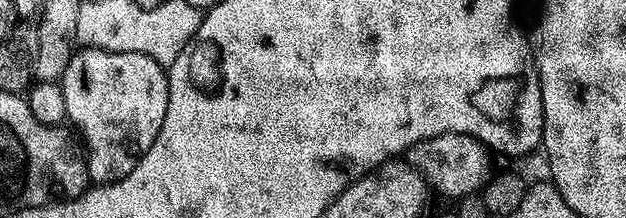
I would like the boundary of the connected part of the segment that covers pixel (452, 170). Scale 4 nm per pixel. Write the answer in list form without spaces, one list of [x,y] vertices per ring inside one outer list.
[[[446,133],[433,139],[425,139],[408,149],[405,157],[410,164],[422,173],[428,186],[443,197],[462,199],[478,194],[492,176],[492,154],[482,141],[464,133]]]

